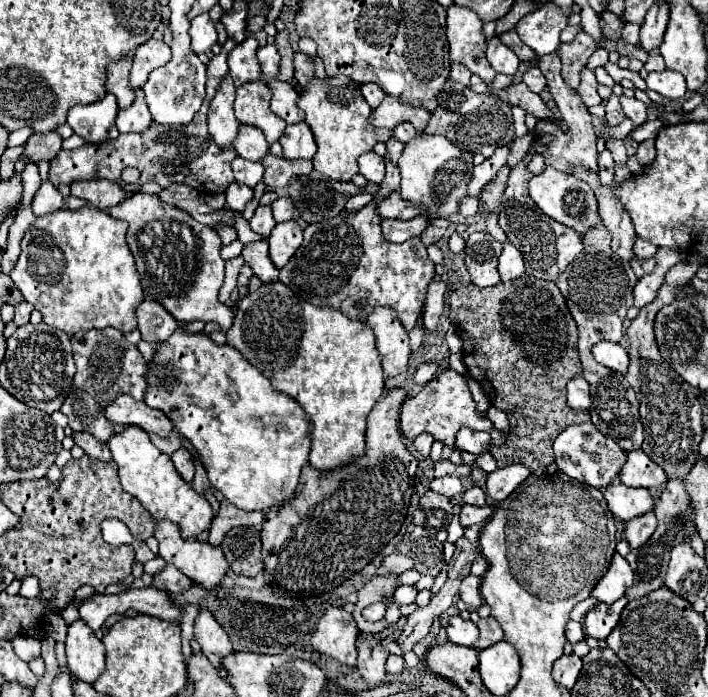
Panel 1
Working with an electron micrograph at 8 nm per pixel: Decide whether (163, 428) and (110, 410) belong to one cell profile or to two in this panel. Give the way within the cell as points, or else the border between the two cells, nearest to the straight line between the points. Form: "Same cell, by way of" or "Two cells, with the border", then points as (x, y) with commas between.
Same cell, by way of (133, 411)

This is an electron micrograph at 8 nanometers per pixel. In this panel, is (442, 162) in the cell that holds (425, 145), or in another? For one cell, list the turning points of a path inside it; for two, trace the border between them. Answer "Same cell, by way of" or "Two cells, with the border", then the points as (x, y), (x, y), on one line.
Same cell, by way of (434, 161)

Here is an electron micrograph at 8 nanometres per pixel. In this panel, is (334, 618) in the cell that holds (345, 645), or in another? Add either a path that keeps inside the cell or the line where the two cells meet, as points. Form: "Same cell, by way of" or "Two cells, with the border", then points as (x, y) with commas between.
Same cell, by way of (338, 632)

